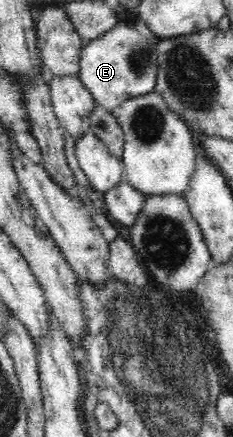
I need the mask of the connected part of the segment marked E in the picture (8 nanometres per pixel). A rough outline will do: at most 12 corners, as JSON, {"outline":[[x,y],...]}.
{"outline":[[122,21],[84,45],[79,77],[111,113],[153,91],[155,34]]}

